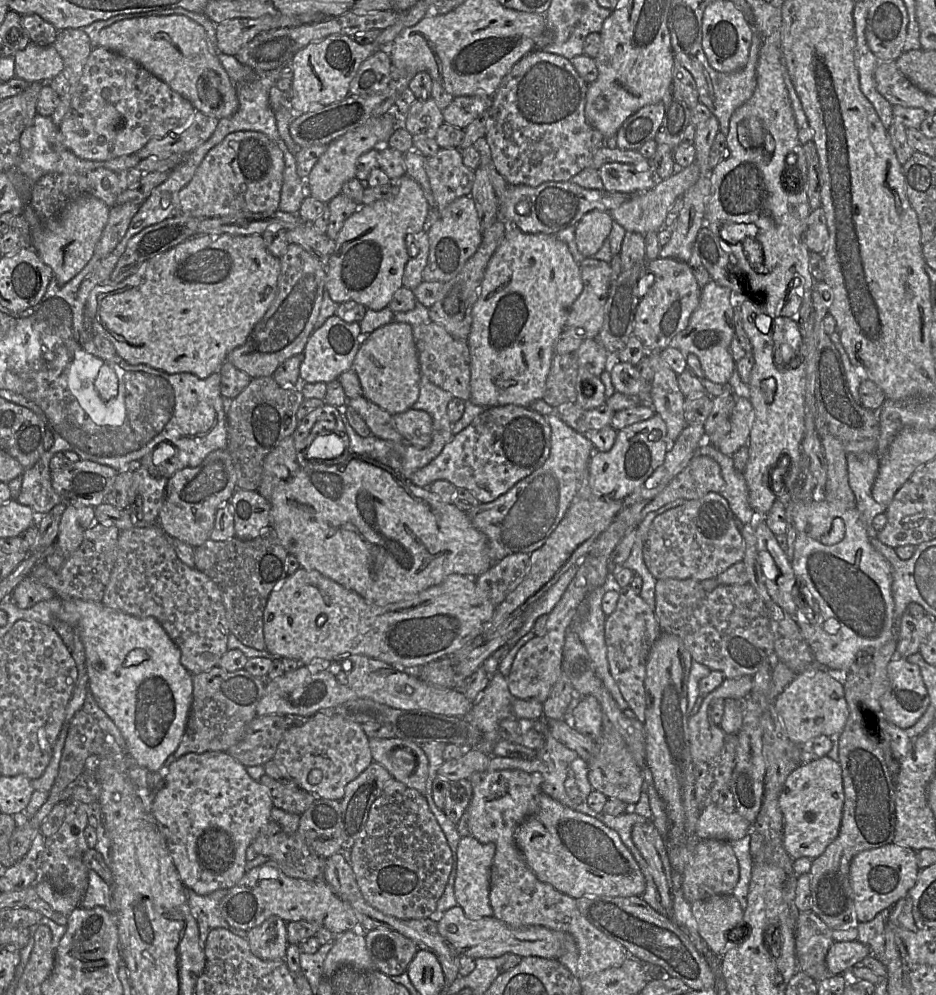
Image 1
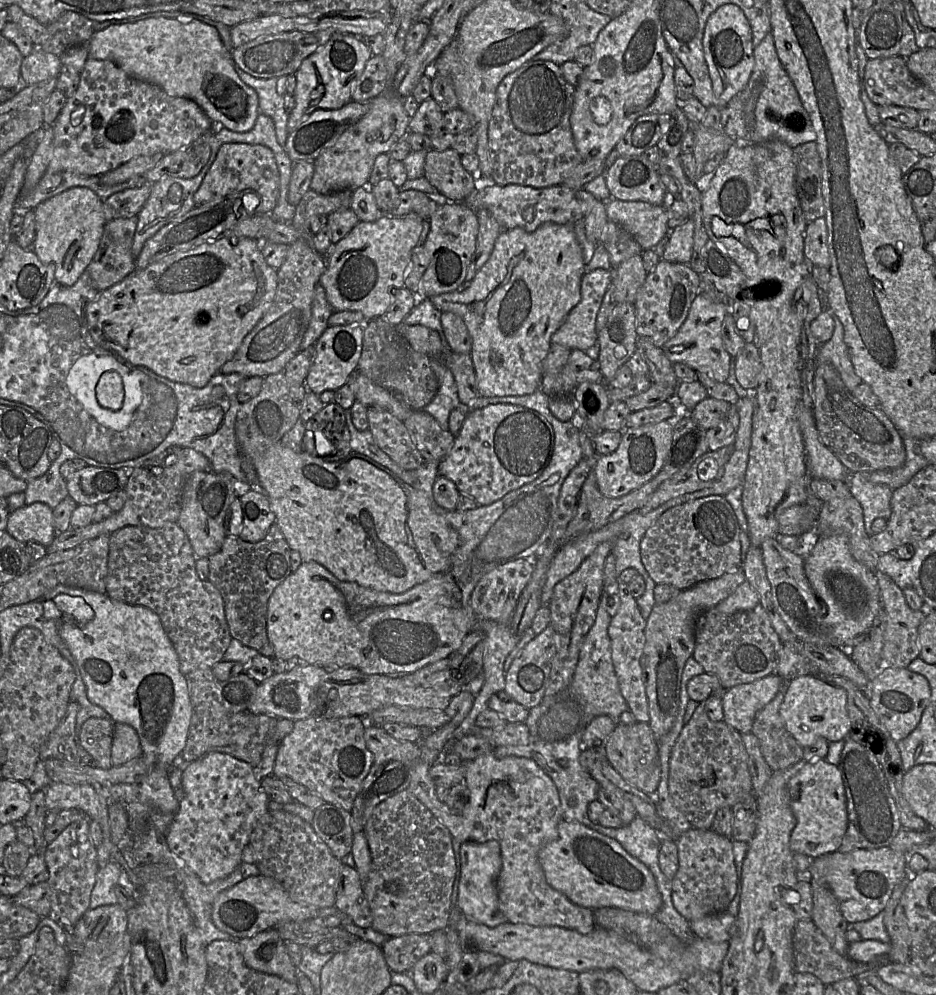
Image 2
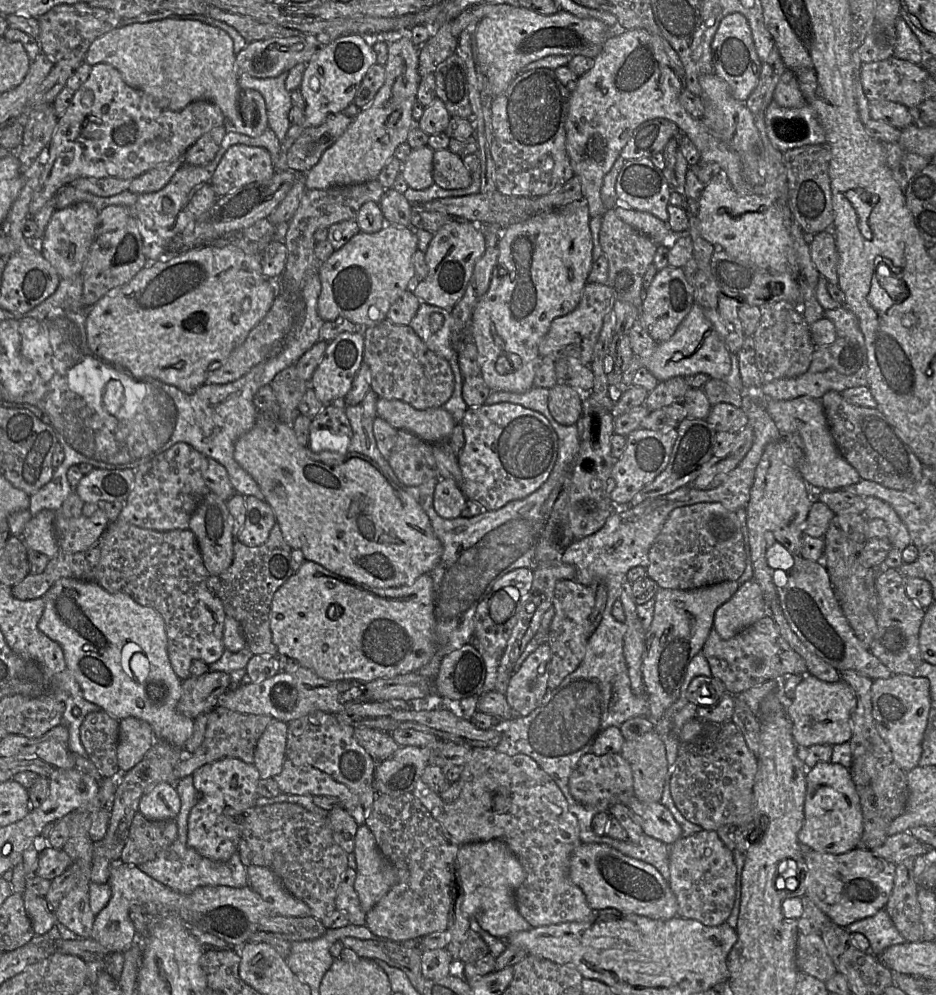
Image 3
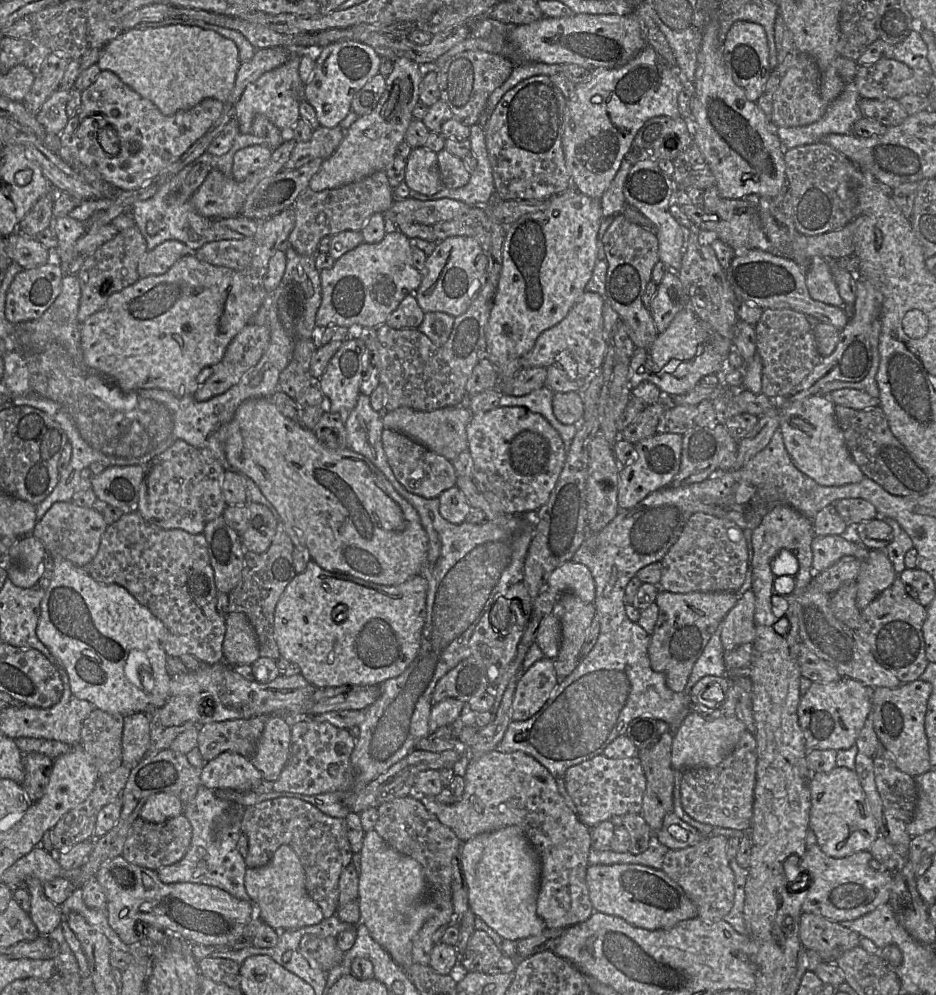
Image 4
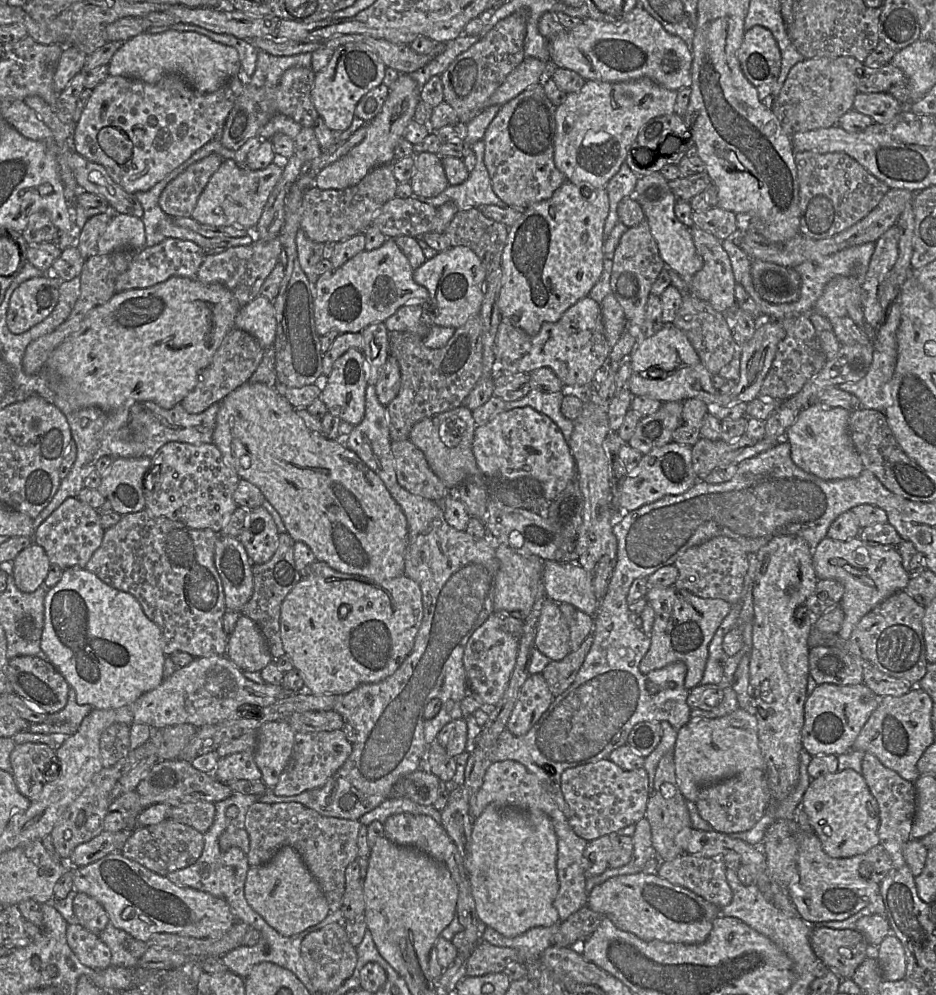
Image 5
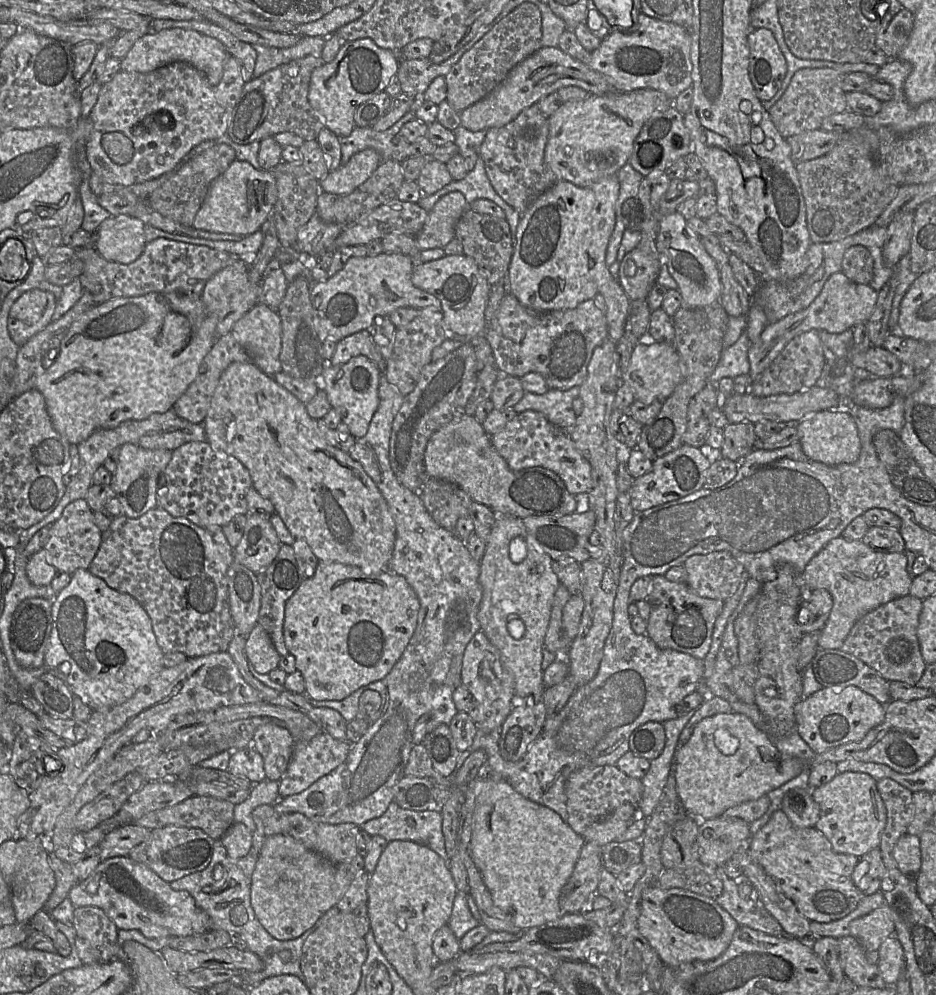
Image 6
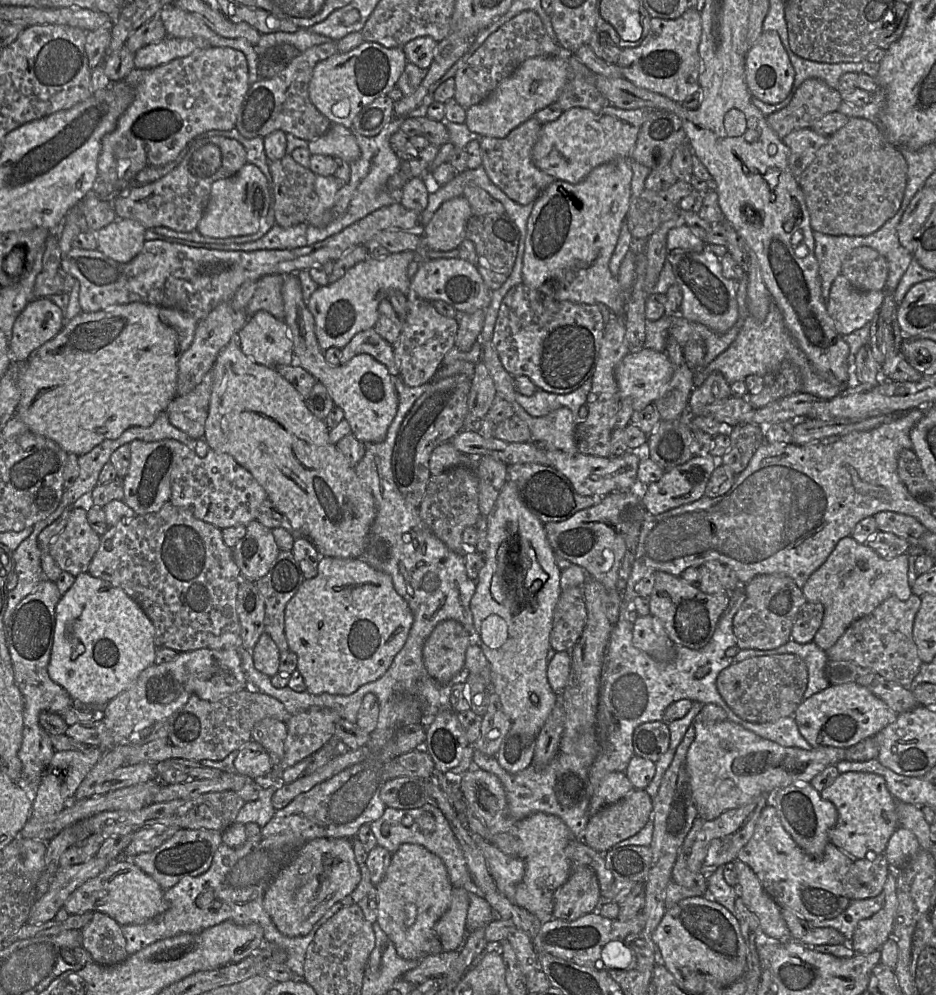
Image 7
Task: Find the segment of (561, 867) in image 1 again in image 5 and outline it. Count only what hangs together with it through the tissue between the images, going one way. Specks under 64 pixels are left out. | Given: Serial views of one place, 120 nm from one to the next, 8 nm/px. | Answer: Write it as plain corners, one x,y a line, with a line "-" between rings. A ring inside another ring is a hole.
643,871
611,877
595,886
588,895
588,907
594,912
608,917
621,930
629,932
644,941
668,943
700,944
709,936
713,921
721,915
721,910
687,888
674,885
656,874

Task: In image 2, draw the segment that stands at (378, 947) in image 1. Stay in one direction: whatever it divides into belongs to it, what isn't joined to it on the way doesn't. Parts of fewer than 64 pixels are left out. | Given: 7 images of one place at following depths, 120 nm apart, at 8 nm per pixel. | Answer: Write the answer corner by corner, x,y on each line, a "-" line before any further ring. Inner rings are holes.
429,934
390,937
381,946
381,950
390,971
410,973
415,963
431,952

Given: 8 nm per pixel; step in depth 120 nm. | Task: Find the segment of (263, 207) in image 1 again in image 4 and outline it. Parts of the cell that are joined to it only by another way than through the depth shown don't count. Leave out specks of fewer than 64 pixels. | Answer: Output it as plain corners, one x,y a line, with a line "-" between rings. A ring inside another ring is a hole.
265,144
252,145
238,150
233,157
231,177
236,181
246,179
268,163
272,150

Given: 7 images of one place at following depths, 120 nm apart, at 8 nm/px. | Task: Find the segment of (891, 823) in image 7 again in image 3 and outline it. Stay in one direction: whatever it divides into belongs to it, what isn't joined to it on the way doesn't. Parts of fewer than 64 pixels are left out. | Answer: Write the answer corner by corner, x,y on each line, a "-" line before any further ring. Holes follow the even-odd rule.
819,762
807,769
804,823
798,832
799,842
815,852
843,854
858,847
862,833
862,808
850,768

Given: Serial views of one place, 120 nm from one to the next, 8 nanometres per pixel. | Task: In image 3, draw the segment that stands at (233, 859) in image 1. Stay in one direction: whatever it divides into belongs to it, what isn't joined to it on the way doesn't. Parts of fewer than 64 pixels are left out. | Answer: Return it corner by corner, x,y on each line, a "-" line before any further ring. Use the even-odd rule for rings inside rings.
226,757
198,768
192,777
197,802
188,818
187,844
210,860
227,861
234,852
239,851
245,817
255,807
259,797
259,771
254,764

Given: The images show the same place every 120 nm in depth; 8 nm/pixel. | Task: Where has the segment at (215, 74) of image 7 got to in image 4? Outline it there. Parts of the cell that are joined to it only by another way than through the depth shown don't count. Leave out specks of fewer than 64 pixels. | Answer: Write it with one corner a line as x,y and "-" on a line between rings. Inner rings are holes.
103,70
93,84
81,91
81,104
75,114
68,119
59,138
63,147
69,149
82,164
95,169
108,184
119,190
133,190
149,182
176,162
219,119
223,106
224,103
219,100
206,98
190,109
169,116
163,115
151,101
124,84
117,75
-
104,127
113,128
117,134
120,150
116,155
106,153
98,142
98,132

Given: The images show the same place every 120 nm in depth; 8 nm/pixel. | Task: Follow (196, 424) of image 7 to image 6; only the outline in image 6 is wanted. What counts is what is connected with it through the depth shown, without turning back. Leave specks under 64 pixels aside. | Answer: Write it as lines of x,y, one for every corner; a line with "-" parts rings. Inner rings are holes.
228,333
216,340
198,376
173,405
177,416
194,424
203,423
222,373
234,362
253,363
232,333

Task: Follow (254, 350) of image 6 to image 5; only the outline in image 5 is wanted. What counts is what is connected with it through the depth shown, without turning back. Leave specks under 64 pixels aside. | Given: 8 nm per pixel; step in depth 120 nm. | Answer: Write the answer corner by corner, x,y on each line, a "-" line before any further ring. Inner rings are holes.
258,295
246,306
241,307
235,319
235,329
246,331
268,349
274,346
276,338
276,319
273,302

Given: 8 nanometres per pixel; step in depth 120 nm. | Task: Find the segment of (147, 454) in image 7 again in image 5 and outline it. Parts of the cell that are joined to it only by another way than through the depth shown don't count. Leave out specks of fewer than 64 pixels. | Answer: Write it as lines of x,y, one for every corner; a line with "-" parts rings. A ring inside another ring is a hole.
147,456
114,459
108,472
102,475
102,481
97,489
111,503
114,512
123,516
145,508
143,480
150,464
151,458

